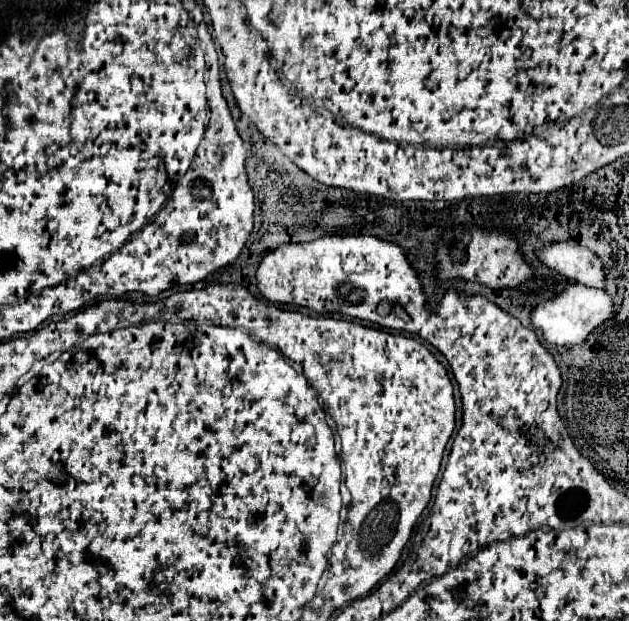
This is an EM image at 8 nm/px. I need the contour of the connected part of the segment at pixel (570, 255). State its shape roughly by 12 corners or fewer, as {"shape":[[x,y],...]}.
{"shape":[[551,244],[539,252],[549,270],[603,290],[601,258],[579,244]]}

